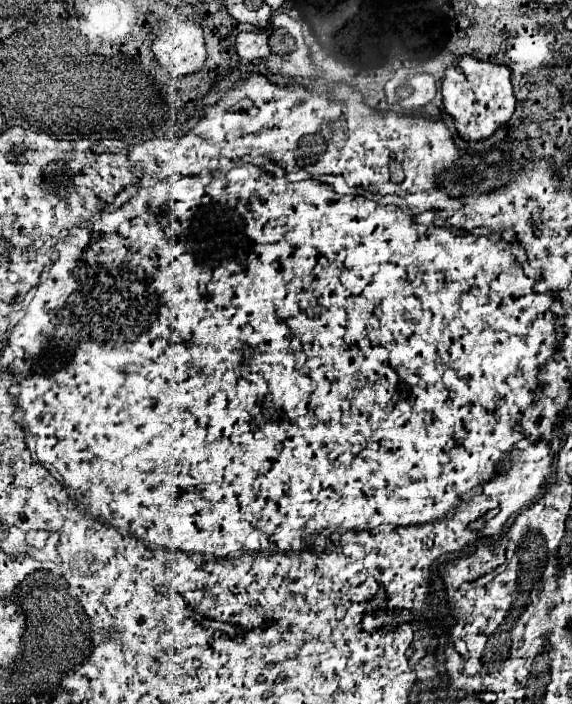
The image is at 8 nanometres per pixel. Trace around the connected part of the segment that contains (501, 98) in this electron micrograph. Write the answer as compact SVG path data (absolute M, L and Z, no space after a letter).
M470 55L458 61L456 69L448 69L442 83L444 111L454 119L456 131L464 141L484 141L494 135L496 129L504 127L514 109L516 99L510 85L510 69L496 63L482 63Z

